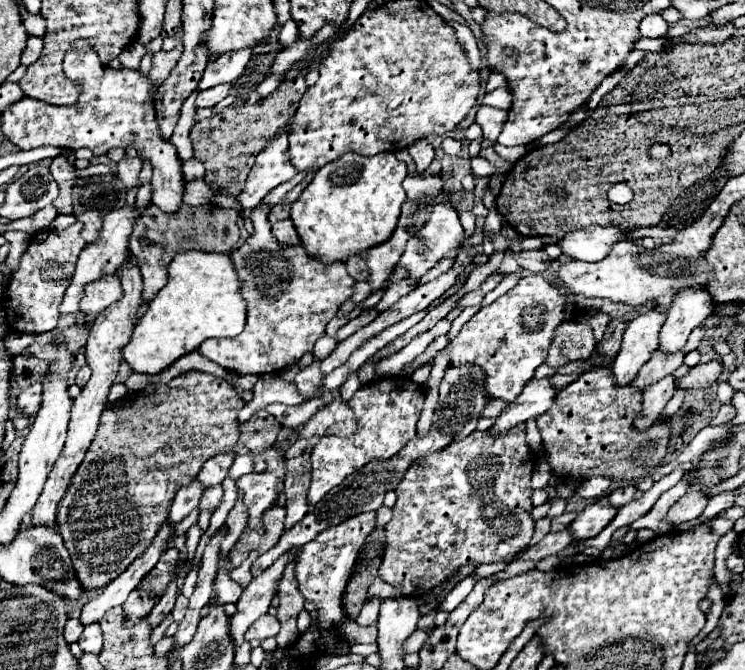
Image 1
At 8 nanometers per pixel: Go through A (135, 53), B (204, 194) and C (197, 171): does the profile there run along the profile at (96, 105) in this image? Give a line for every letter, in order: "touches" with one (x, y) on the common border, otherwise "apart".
A: touches (130, 68)
B: touches (183, 192)
C: touches (182, 173)

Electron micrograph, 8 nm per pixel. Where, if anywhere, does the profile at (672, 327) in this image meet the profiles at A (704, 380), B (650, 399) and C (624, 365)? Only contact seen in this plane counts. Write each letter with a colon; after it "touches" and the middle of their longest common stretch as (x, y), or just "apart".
A: apart
B: apart
C: touches (659, 331)

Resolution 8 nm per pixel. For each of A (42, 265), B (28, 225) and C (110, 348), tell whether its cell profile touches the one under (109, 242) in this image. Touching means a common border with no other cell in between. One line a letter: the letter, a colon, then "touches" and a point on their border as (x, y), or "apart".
A: touches (69, 281)
B: apart
C: touches (121, 264)

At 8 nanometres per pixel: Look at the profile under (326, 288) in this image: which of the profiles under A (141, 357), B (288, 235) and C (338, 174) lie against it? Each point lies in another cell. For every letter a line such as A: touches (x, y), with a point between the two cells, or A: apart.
A: touches (245, 307)
B: touches (278, 239)
C: touches (319, 258)

